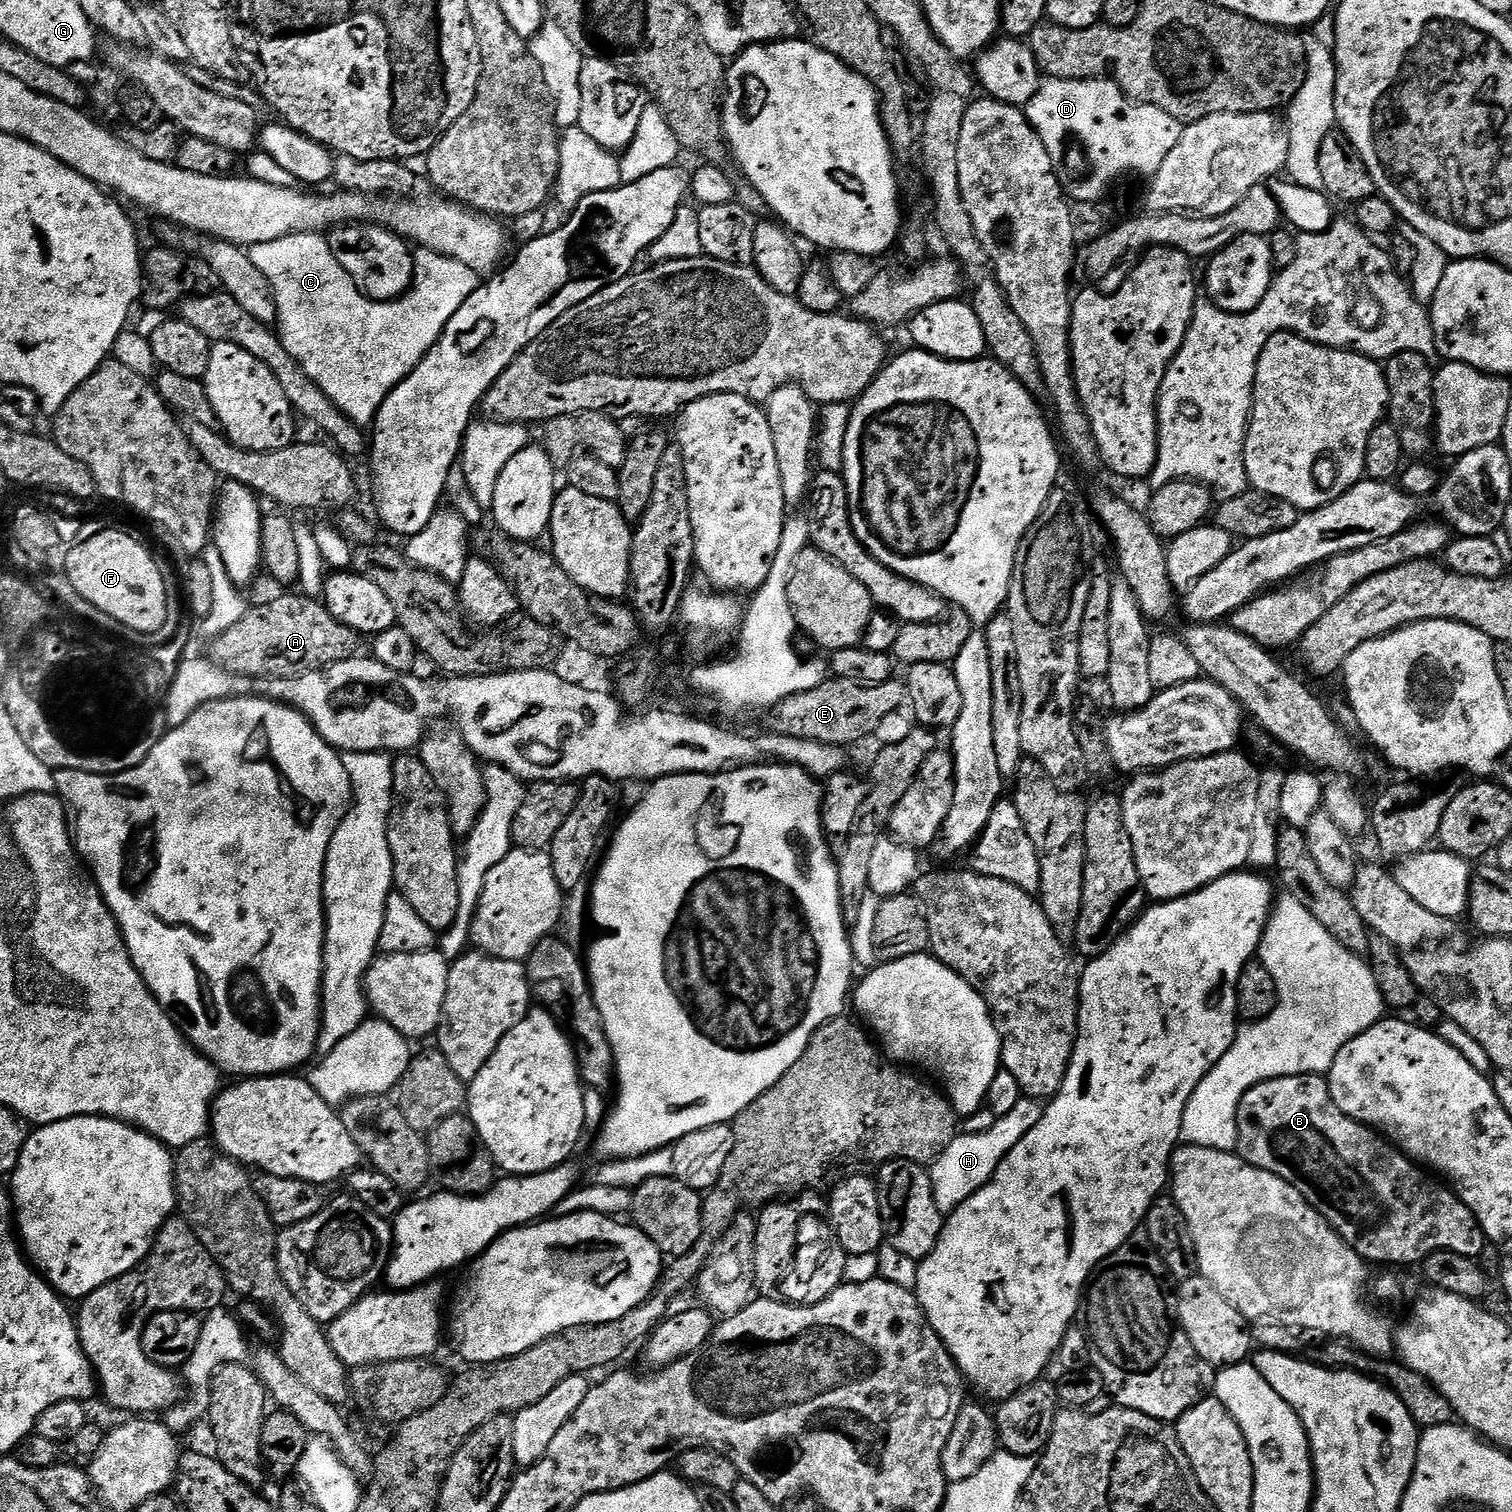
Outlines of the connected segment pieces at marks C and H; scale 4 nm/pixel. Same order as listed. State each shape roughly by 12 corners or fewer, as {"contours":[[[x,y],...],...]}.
{"contours":[[[323,235],[251,245],[294,358],[355,424],[482,283],[417,247],[399,299]],[[1021,1098],[988,1132],[957,1134],[930,1168],[934,1202],[953,1212],[1038,1126]]]}

